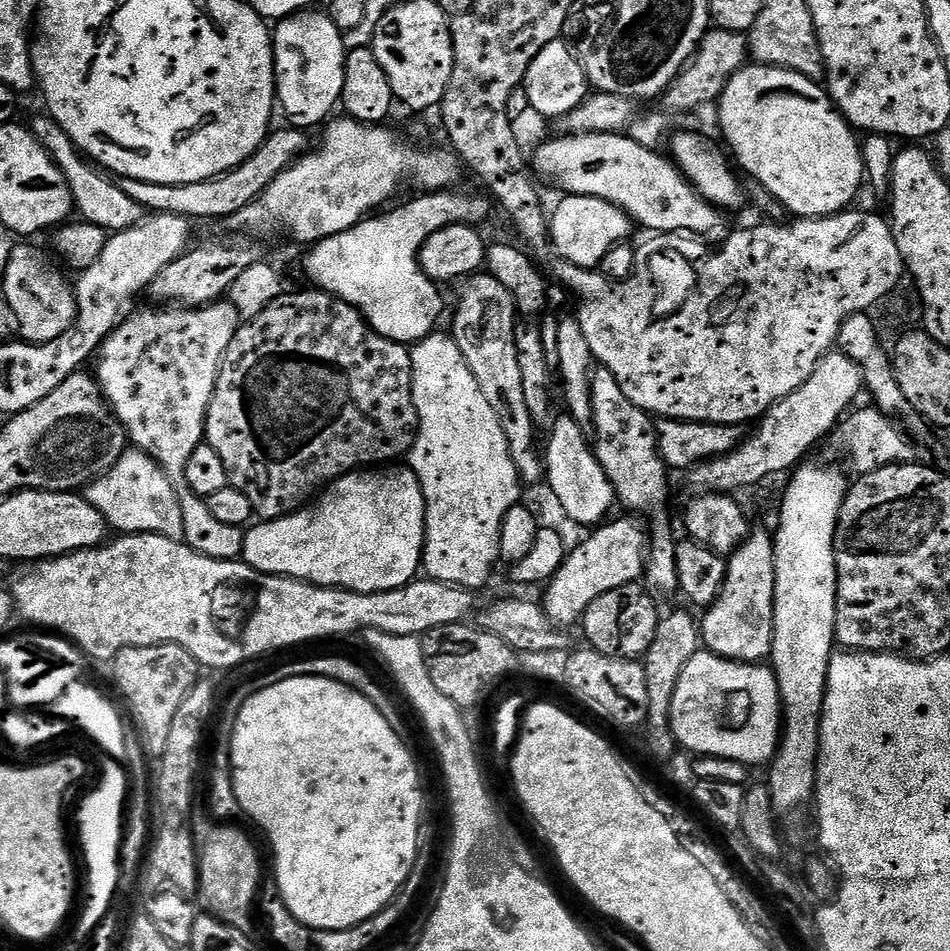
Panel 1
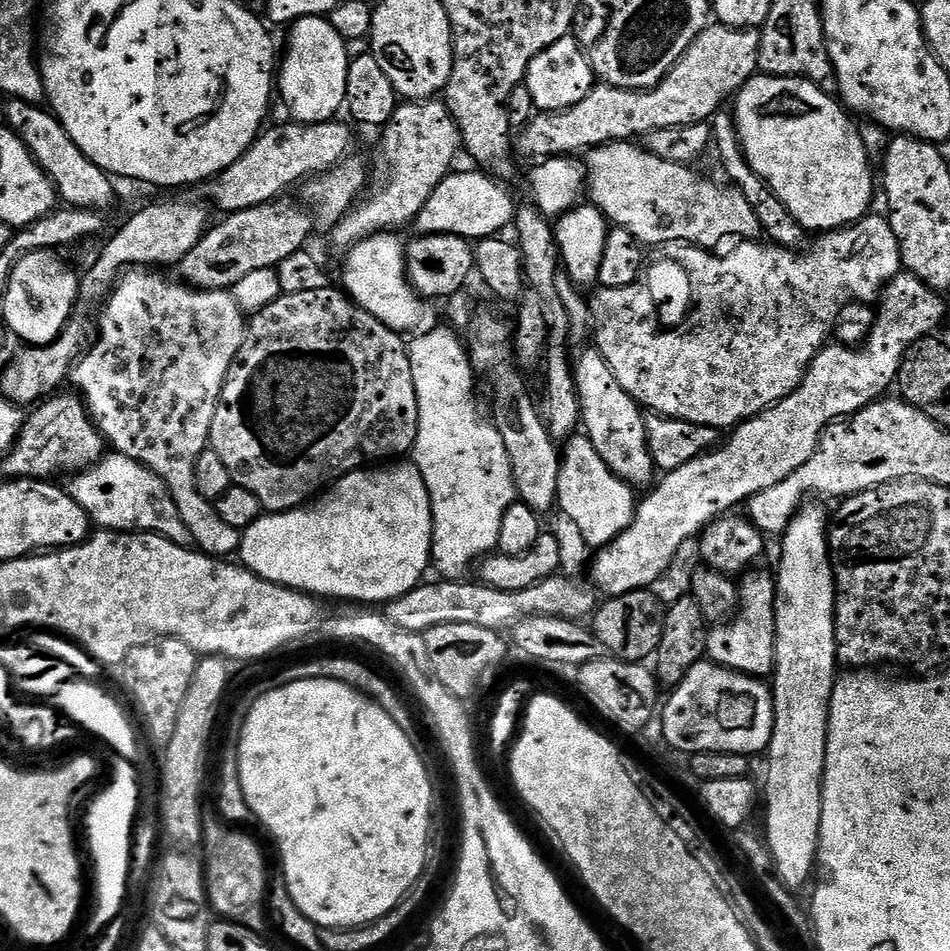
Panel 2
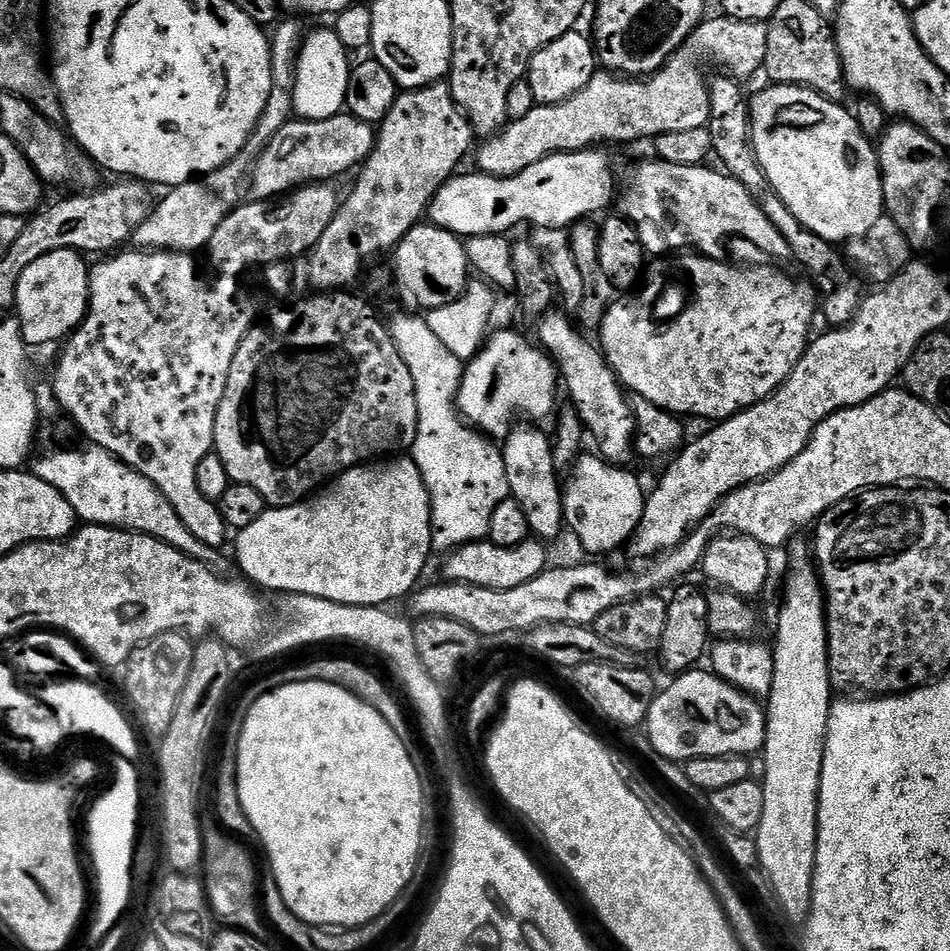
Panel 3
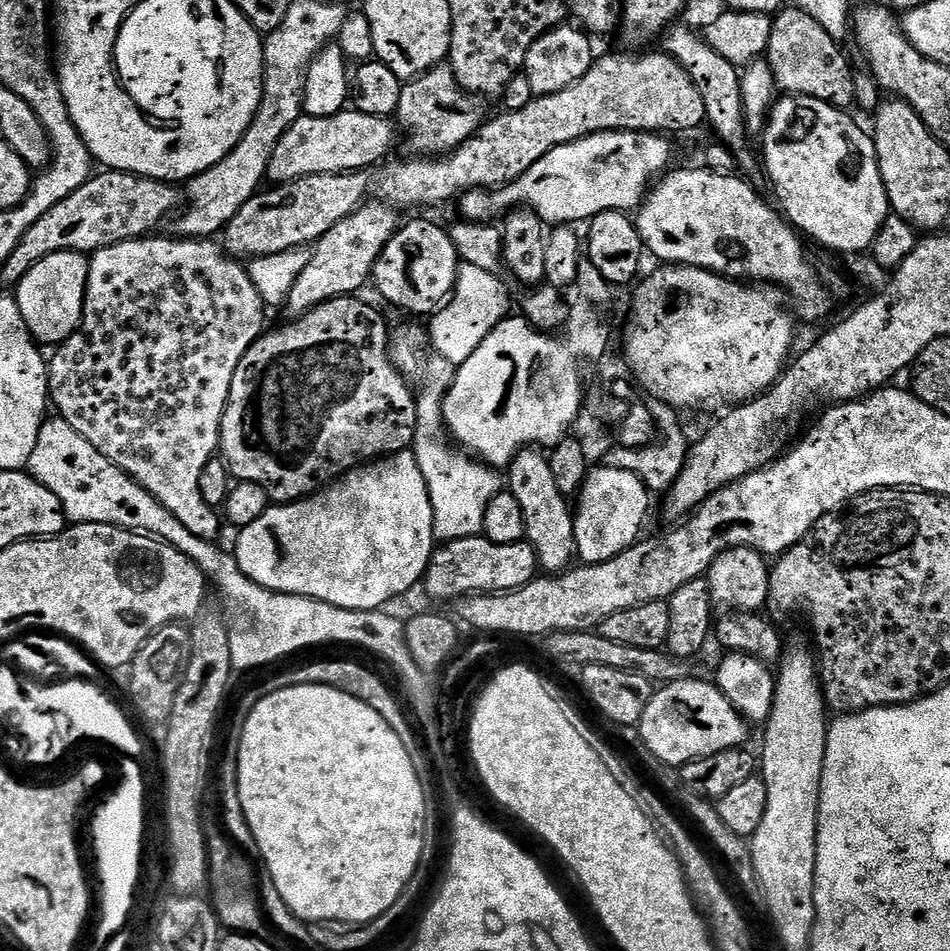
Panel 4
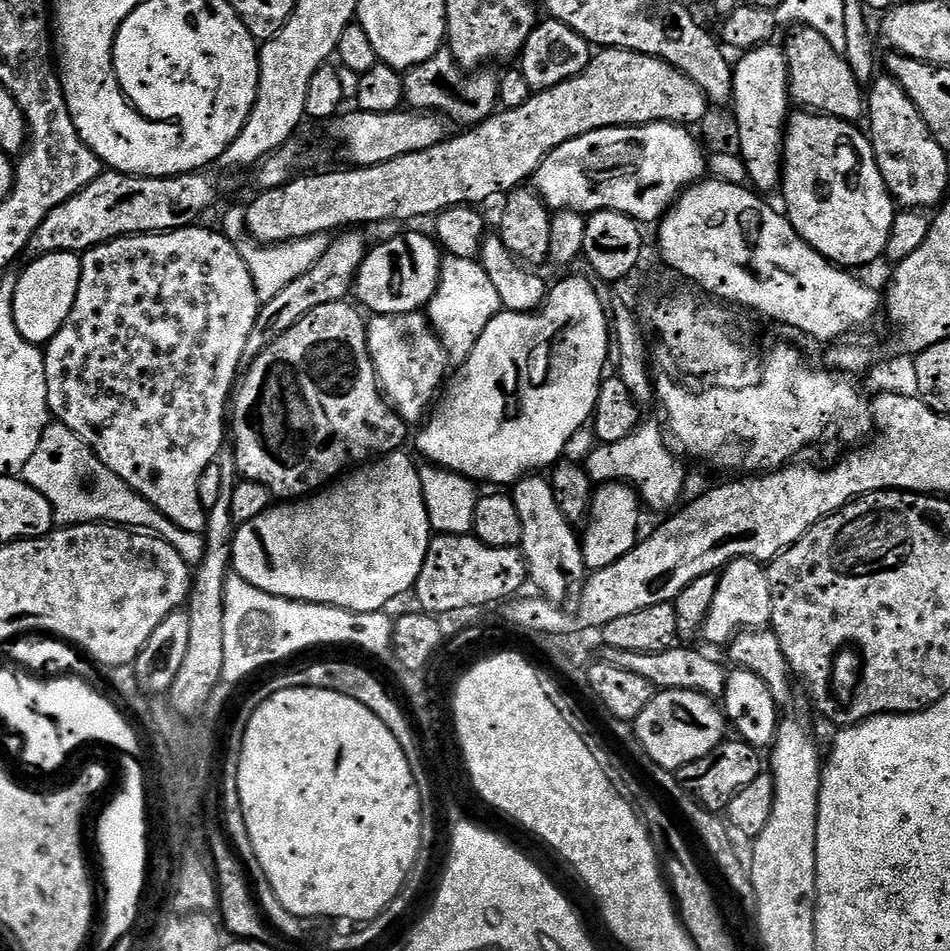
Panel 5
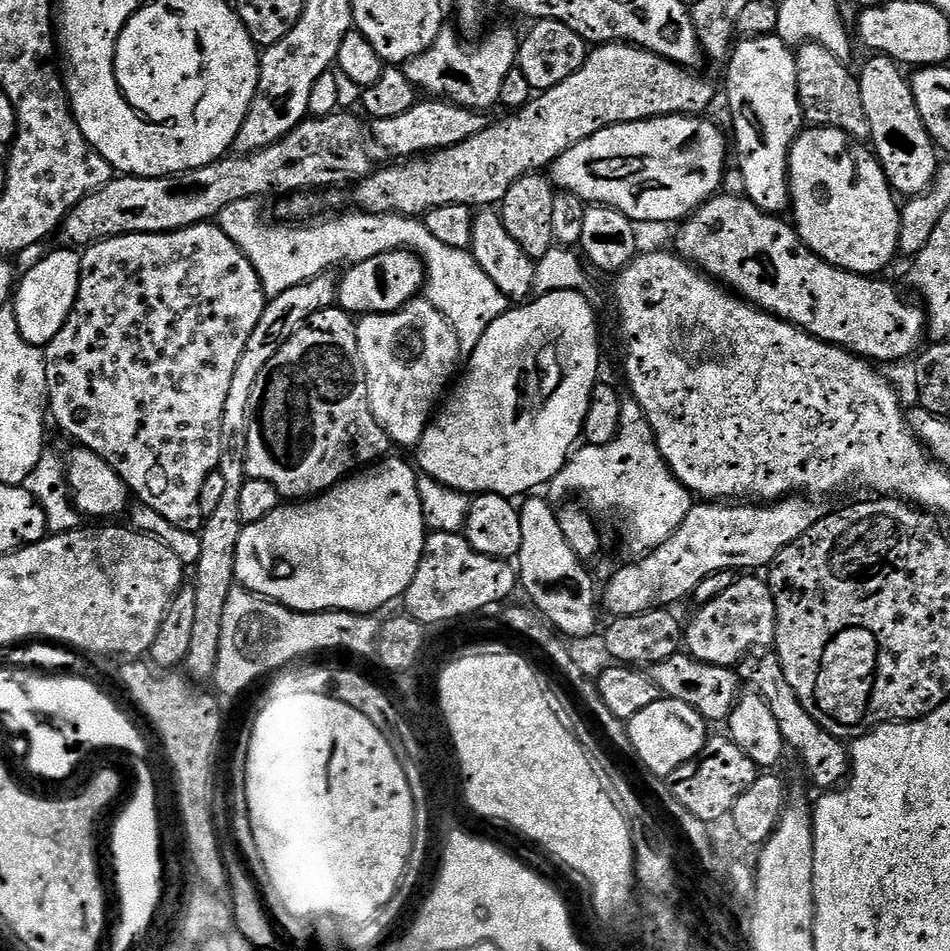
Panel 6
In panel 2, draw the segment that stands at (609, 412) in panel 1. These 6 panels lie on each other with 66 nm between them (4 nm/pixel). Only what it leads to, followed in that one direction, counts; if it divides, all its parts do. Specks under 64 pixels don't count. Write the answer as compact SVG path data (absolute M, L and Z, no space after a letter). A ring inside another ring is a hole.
M588 346L580 357L575 357L572 378L576 383L576 397L580 400L580 424L602 462L633 489L639 490L643 484L651 485L658 469L646 442L645 409L622 390L622 382L614 378L614 370L610 370L606 358L602 358L594 346Z

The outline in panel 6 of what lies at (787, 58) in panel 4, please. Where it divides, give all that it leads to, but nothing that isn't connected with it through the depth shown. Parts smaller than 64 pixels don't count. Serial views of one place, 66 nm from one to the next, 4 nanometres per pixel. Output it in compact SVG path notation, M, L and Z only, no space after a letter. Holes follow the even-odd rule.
M802 44L795 49L796 69L798 70L798 98L800 108L804 112L804 119L809 125L818 128L837 128L854 138L868 136L868 119L866 106L862 106L862 90L855 71L851 72L845 61L837 58L826 46L821 44Z

